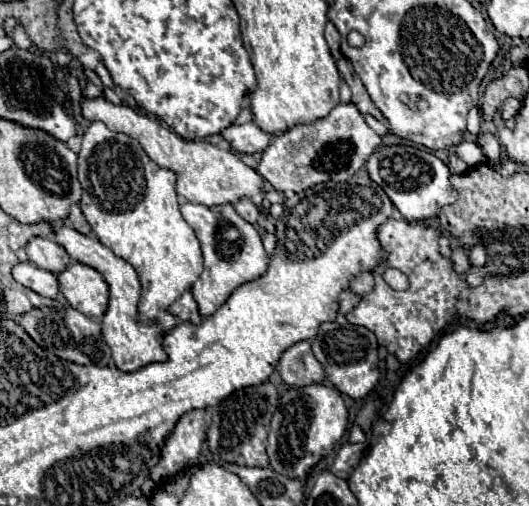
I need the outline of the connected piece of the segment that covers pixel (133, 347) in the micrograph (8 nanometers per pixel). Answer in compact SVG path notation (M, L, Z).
M60 227L58 231L54 231L54 241L68 251L72 261L94 267L104 277L104 281L108 283L110 301L108 301L108 311L102 317L102 339L110 347L116 367L126 371L126 367L128 367L126 363L134 361L134 371L136 371L136 369L140 369L140 367L144 367L148 363L166 361L166 353L164 353L162 343L160 343L162 333L156 331L156 327L142 327L142 323L140 323L140 319L136 315L138 313L138 301L140 301L140 281L138 281L138 275L132 269L132 265L126 263L124 259L116 257L98 239L86 237L86 235L78 233L72 227Z

